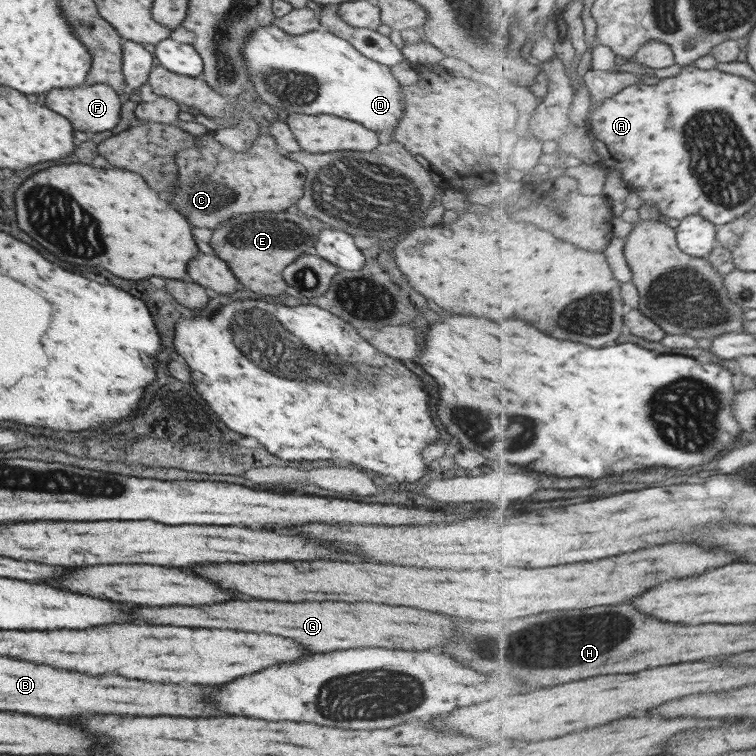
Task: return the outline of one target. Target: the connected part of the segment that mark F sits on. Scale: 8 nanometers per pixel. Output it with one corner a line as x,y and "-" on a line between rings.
94,84
86,88
64,88
64,90
52,90
46,96
46,106
60,116
66,116
76,130
93,133
112,130
120,122
120,108
122,102
118,93
106,84

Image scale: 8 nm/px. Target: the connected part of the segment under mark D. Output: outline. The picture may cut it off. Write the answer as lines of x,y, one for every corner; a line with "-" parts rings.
266,25
253,30
241,53
255,94
281,111
339,116
390,136
401,119
403,94
390,67
366,58
347,40
327,30
293,35
279,26

